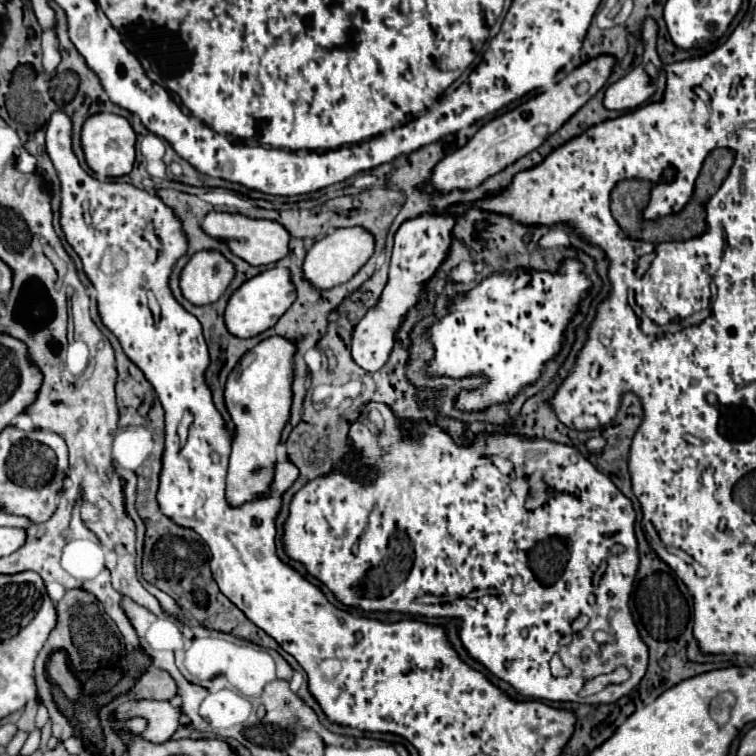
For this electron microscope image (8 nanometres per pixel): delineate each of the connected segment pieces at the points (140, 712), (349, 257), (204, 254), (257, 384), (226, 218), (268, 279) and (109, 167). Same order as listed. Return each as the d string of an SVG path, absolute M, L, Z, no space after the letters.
M135 701L127 707L121 707L113 713L117 723L125 723L135 717L143 717L147 721L143 739L151 743L165 743L179 727L181 711L169 701Z
M349 227L349 229L335 229L331 235L323 237L321 241L315 241L315 245L307 251L303 261L303 275L305 279L317 287L317 289L331 289L345 281L349 281L373 255L375 241L373 237L361 229L361 227Z
M199 251L181 269L179 287L193 305L215 303L235 275L235 267L217 251Z
M269 337L249 349L241 363L229 373L225 383L225 407L231 415L235 435L231 443L227 473L227 503L241 507L247 501L265 497L273 483L273 467L277 465L275 447L289 419L291 379L293 379L295 343L283 337Z
M211 211L209 215L205 215L201 229L215 239L221 239L223 243L227 243L229 251L237 257L241 257L243 261L247 261L253 267L259 265L271 265L277 263L279 259L283 259L289 253L289 241L291 235L287 233L287 229L275 221L267 221L267 219L249 219L243 215L231 215L231 213L217 213Z
M273 267L267 269L253 279L245 281L231 297L225 307L225 327L231 335L237 335L239 339L249 339L255 337L269 327L277 323L277 319L291 307L293 299L297 297L295 287L289 279L289 271L285 267Z
M97 113L97 115L91 115L81 127L81 149L85 155L87 167L99 179L115 179L115 177L127 175L133 169L135 131L131 129L125 117L111 115L111 113Z

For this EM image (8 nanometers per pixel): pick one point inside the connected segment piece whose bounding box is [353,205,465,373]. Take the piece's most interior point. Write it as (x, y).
(421, 244)

